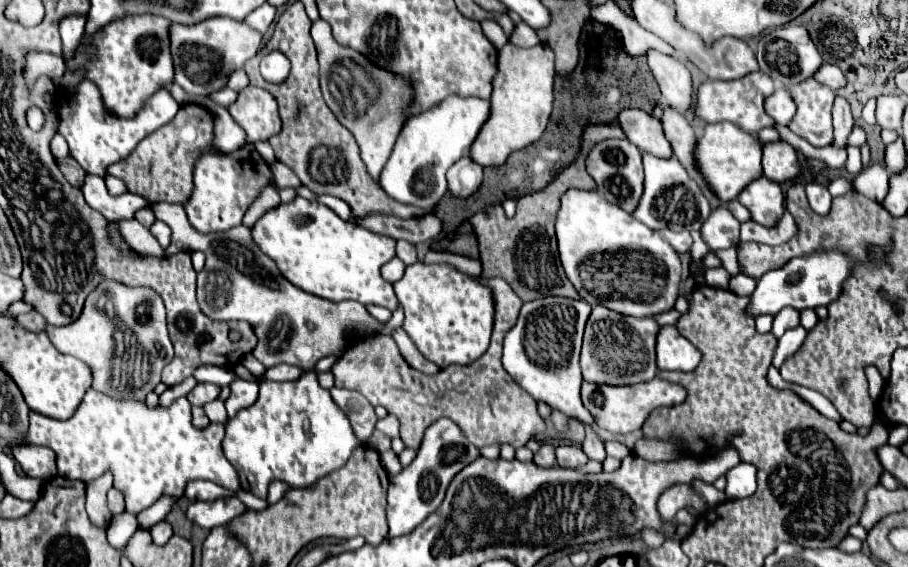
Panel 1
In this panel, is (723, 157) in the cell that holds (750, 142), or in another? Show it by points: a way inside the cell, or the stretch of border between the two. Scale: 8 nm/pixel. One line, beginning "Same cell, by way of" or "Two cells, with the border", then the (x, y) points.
Same cell, by way of (737, 151)

